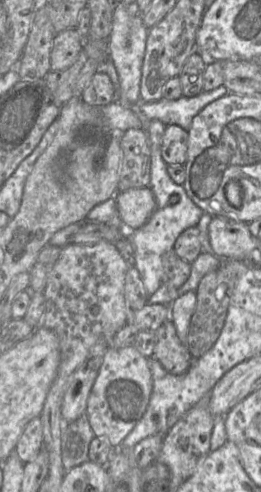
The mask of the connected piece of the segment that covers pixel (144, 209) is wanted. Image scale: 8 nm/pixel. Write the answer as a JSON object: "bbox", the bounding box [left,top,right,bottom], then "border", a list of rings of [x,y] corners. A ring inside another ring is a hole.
{"bbox":[114,186,157,230],"border":[[[149,186],[119,192],[114,198],[119,221],[127,230],[142,227],[157,208],[154,194]]]}

